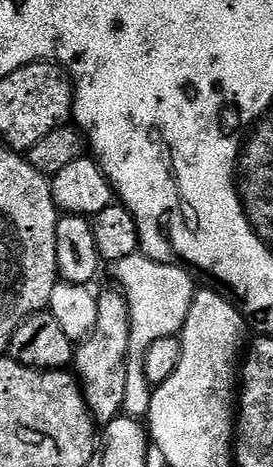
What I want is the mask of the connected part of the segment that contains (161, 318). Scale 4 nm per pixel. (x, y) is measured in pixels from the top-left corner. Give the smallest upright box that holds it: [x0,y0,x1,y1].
[114,252,196,419]

